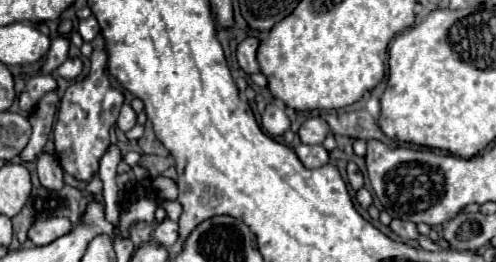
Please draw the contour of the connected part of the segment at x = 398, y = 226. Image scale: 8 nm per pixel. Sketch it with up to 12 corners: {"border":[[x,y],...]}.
{"border":[[392,219],[390,229],[406,241],[418,237],[410,221]]}

